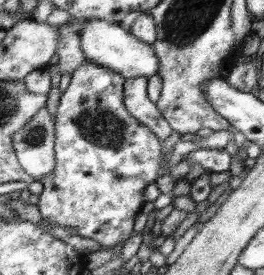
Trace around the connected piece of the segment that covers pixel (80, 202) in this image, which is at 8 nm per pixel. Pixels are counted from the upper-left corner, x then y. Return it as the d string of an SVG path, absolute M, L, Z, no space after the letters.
M85 62L81 64L81 66L77 67L77 69L73 70L73 73L71 73L71 84L67 89L65 89L65 92L62 93L59 104L57 105L56 117L54 118L54 153L56 168L50 175L38 180L43 184L43 190L41 191L41 194L39 194L38 202L38 208L40 209L43 220L54 221L57 226L65 228L72 227L77 231L78 236L98 242L103 249L113 248L118 243L130 240L131 231L133 231L133 219L135 219L135 215L137 215L137 213L141 211L141 207L143 207L143 191L145 191L145 187L147 187L147 185L151 185L151 183L155 183L161 175L168 174L168 171L163 169L163 159L171 169L175 165L178 165L189 153L192 153L193 151L201 149L224 150L224 148L229 145L229 142L234 139L235 133L235 130L229 131L229 129L225 129L222 131L215 131L215 133L213 133L213 135L209 135L209 137L197 137L196 141L194 141L194 139L191 139L191 141L180 140L178 143L175 143L173 149L171 149L169 153L166 153L165 158L163 158L163 141L157 137L155 133L152 133L147 125L140 123L135 117L133 117L124 105L125 81L126 79L123 74L115 73L113 70L107 69L105 66L100 66L93 62Z

